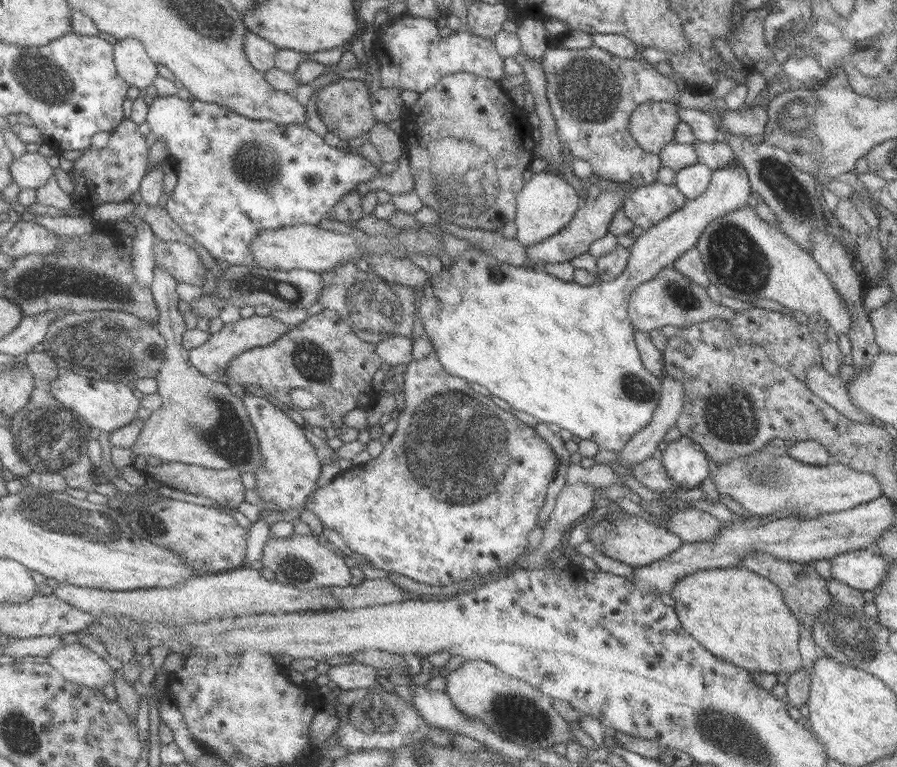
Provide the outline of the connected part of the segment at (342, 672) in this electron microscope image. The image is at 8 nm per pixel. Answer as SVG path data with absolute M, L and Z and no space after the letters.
M352 663L339 664L329 667L326 671L328 680L331 680L337 689L351 690L358 688L369 688L379 683L383 683L373 667Z

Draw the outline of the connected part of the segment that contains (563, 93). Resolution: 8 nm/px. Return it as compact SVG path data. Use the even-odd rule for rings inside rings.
M593 46L577 50L547 48L540 61L545 74L546 97L556 126L556 135L563 150L571 157L587 161L592 173L599 178L621 182L633 188L655 182L657 170L661 166L659 157L641 150L629 135L629 115L638 104L645 101L676 104L680 97L677 84L659 74L643 59L632 60L612 56Z

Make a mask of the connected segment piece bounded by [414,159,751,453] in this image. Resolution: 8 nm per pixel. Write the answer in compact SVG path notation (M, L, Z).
M736 159L734 163L727 165L725 168L715 169L710 174L710 181L708 182L707 188L699 196L691 200L686 199L681 208L667 215L663 220L655 224L655 226L642 231L640 236L629 247L629 256L627 257L627 262L622 273L616 276L611 282L603 282L597 279L591 286L579 286L575 282L557 280L557 278L549 276L550 274L547 274L542 268L530 269L524 266L508 265L507 263L502 263L500 260L494 259L488 253L476 252L475 249L465 250L459 256L453 258L448 265L443 266L442 264L441 270L430 276L430 282L418 288L421 294L416 294L416 289L414 290L416 318L420 318L424 335L429 338L432 351L436 352L435 356L447 374L458 376L467 382L475 382L475 384L485 387L490 395L501 398L501 400L507 402L515 410L527 412L527 414L531 414L531 416L537 418L540 427L546 424L556 424L559 428L564 428L572 435L577 436L578 439L593 440L601 450L610 450L619 453L631 436L649 424L659 400L661 384L661 378L649 374L640 361L639 353L634 343L635 330L632 328L627 314L629 296L639 284L651 280L662 268L670 266L680 254L693 247L699 238L700 232L708 226L709 222L715 220L722 214L734 211L740 206L745 205L750 191L746 170Z

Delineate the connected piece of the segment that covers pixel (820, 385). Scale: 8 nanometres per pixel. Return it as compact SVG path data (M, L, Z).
M820 364L807 367L804 373L804 385L837 412L858 423L872 422L873 416L851 404L846 393L846 385L838 376L828 375Z

